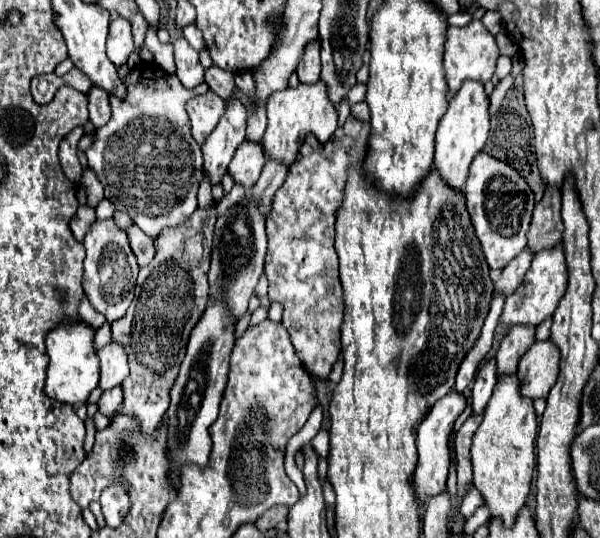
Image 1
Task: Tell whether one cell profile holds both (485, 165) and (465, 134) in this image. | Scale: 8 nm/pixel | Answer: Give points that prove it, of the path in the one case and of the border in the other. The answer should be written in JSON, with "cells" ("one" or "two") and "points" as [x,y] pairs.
{"cells":"two","points":[[463,192],[464,187],[466,186],[466,179],[469,177],[469,170],[471,164],[473,163],[473,160],[481,152],[484,151]]}

